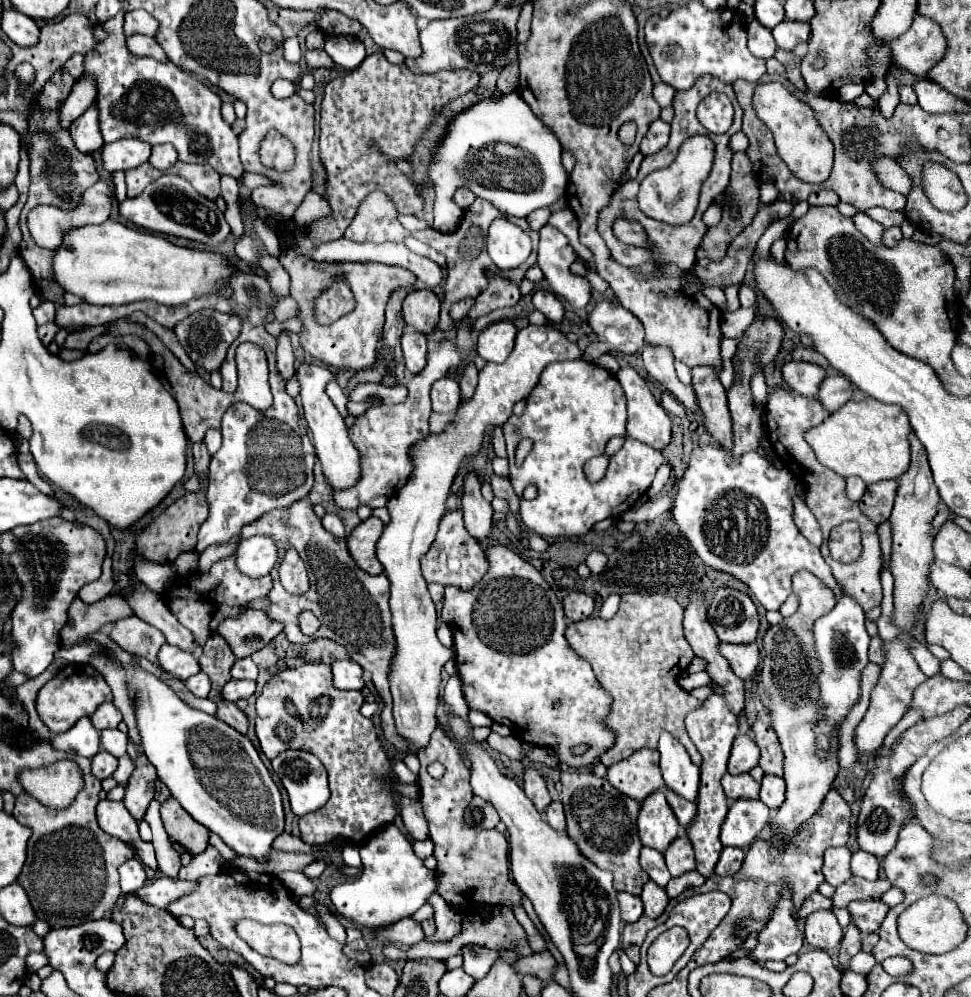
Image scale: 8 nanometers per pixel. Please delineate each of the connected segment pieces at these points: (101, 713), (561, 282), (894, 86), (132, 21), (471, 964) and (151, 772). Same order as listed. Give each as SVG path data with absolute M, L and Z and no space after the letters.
M103 703L97 707L97 711L91 715L91 723L97 731L103 731L103 729L113 729L117 727L119 723L123 721L119 709L113 705L113 703Z
M545 225L539 241L539 267L549 281L551 289L565 297L575 309L585 309L593 297L591 283L585 277L573 275L569 271L571 263L577 259L575 249L569 239L553 225Z
M890 73L886 79L886 92L881 99L877 101L877 105L879 105L881 113L883 113L885 117L891 117L891 115L893 115L893 111L895 111L895 107L900 103L898 85L913 85L913 83L917 83L917 81L919 81L917 77L913 77L913 80L911 81L896 80L894 79L894 74Z
M129 11L125 15L125 35L133 35L133 33L143 33L143 35L154 37L159 29L157 19L153 19L149 13L145 11Z
M475 947L475 951L477 951L477 955L473 955L473 957L467 951L463 951L463 959L465 959L463 970L473 979L483 979L489 973L489 969L493 967L497 953L491 949L485 949L485 947Z
M145 755L139 757L135 761L135 771L129 779L125 799L123 799L127 811L135 817L135 821L143 821L145 811L155 793L155 781L157 781L157 773L153 765L147 761Z

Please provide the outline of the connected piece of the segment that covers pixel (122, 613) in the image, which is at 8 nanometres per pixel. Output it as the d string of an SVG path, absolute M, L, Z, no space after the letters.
M109 595L93 605L85 605L75 599L69 609L69 621L61 631L61 647L69 649L89 633L99 631L105 623L115 623L131 615L133 609L129 607L125 595Z

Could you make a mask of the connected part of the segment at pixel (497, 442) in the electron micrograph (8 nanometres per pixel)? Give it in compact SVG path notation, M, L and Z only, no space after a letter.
M497 427L493 431L493 441L491 443L493 443L493 451L495 451L497 457L507 457L507 453L505 453L505 439L503 439L501 427Z

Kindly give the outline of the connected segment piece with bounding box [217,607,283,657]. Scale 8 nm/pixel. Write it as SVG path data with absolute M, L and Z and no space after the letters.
M245 609L241 617L221 621L217 627L217 635L221 635L235 657L249 657L251 653L263 649L275 635L283 631L283 625L271 621L259 609Z

